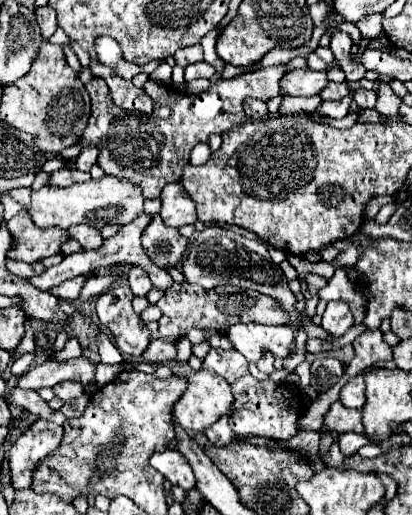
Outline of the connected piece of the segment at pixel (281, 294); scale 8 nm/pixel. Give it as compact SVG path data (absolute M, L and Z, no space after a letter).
M206 227L202 233L194 233L190 237L190 247L186 247L186 259L182 263L182 275L184 283L198 283L204 289L212 289L218 285L238 285L242 289L254 289L262 295L270 295L272 299L278 299L284 311L288 311L290 327L302 327L308 333L308 337L316 337L322 341L332 339L330 333L326 333L320 325L314 325L310 317L304 317L300 311L296 311L296 295L288 289L288 281L282 269L270 259L264 243L246 239L228 229Z

